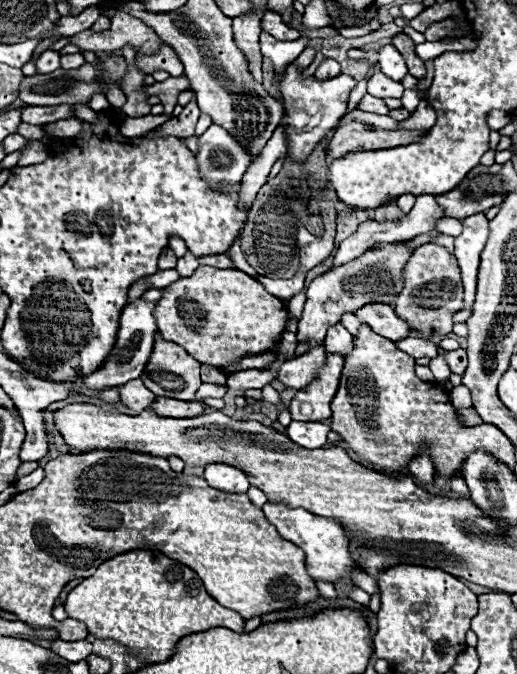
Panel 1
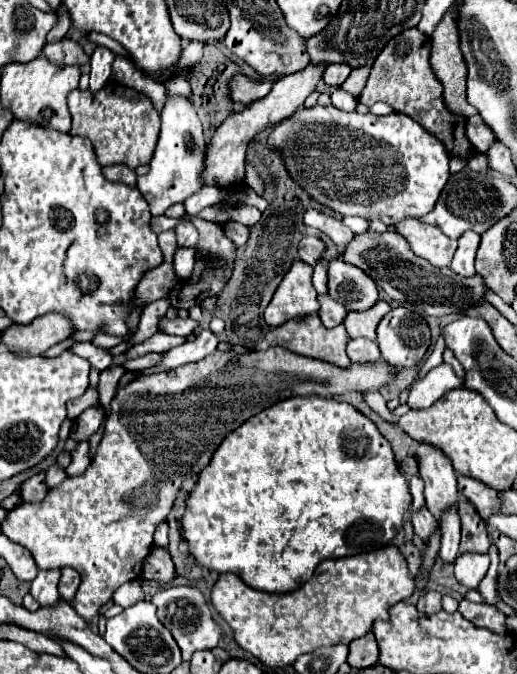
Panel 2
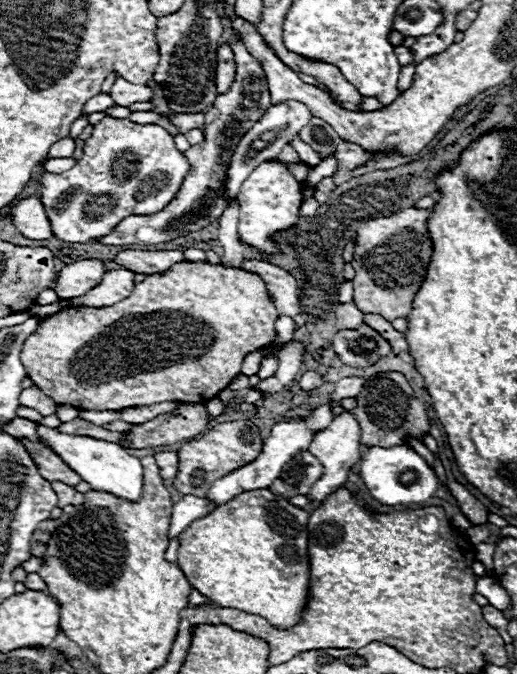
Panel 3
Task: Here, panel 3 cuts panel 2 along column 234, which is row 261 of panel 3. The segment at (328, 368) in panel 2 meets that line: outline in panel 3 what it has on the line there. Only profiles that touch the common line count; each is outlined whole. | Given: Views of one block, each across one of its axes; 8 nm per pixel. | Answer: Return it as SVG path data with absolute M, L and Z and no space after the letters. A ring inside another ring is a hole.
M406 208L398 214L362 220L358 224L356 250L354 250L354 260L352 260L356 276L352 282L354 282L354 302L356 302L356 306L360 306L360 310L364 314L380 314L380 316L388 318L390 322L396 318L406 318L410 314L412 300L426 276L426 268L428 268L428 262L432 256L432 242L428 238L428 230L426 230L428 216L430 216L430 210Z

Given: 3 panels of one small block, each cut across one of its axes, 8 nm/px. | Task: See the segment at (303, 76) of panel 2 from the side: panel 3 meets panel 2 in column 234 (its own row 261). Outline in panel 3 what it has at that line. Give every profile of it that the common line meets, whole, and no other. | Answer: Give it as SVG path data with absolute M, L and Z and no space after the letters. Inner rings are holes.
M122 250L114 256L114 262L136 272L136 274L160 274L170 266L184 262L184 254L180 250L160 250L160 252L144 252L144 250Z

